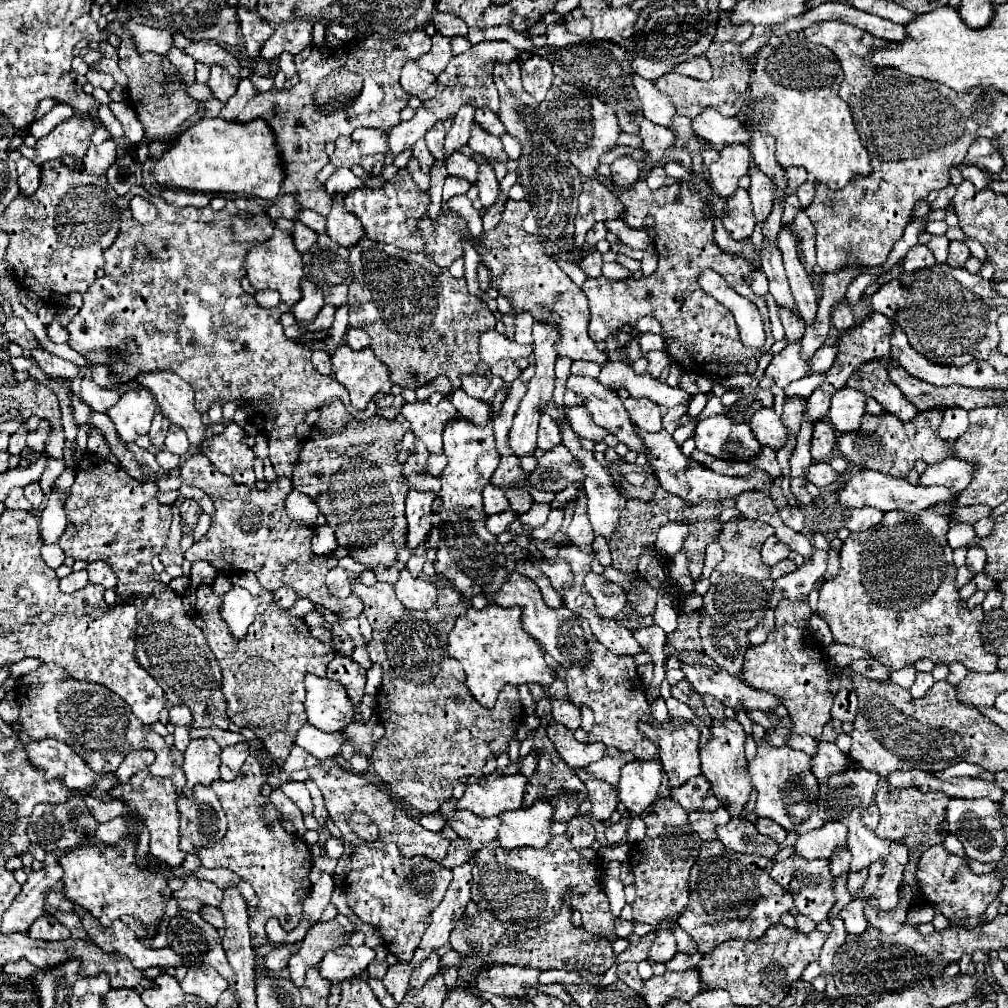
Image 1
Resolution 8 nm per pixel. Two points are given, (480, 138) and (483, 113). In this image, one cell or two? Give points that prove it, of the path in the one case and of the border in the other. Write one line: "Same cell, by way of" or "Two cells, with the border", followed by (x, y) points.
Two cells, with the border (473, 121), (479, 123), (479, 125), (482, 125), (489, 133), (492, 133), (496, 136), (500, 136)

